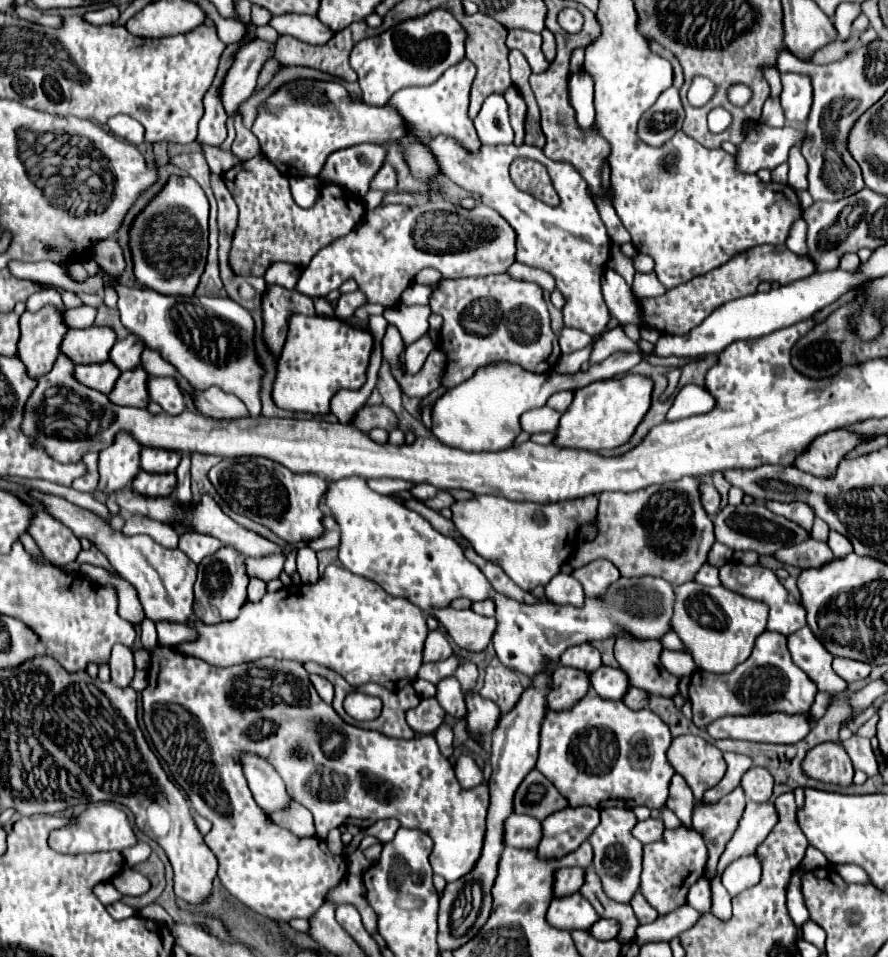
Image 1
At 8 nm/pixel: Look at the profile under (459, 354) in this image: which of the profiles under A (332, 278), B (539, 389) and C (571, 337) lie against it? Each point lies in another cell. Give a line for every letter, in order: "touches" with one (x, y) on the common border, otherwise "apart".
A: touches (474, 276)
B: touches (502, 362)
C: touches (558, 344)

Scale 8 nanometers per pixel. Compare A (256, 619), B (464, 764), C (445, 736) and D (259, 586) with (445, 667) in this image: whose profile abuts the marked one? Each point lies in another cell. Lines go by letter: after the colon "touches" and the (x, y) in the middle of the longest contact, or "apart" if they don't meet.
A: touches (418, 671)
B: apart
C: apart
D: apart

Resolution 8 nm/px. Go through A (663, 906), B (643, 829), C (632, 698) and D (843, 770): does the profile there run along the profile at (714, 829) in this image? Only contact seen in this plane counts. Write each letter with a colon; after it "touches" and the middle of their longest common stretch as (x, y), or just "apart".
A: touches (706, 846)
B: apart
C: apart
D: apart

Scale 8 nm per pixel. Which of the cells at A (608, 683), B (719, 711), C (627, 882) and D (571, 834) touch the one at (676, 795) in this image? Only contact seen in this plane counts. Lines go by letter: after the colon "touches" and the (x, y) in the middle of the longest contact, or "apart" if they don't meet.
A: apart
B: apart
C: apart
D: apart

